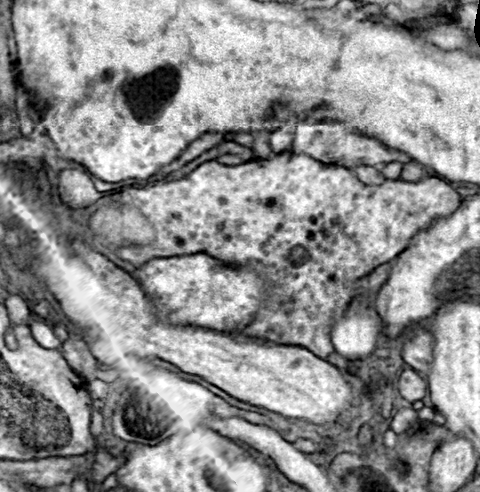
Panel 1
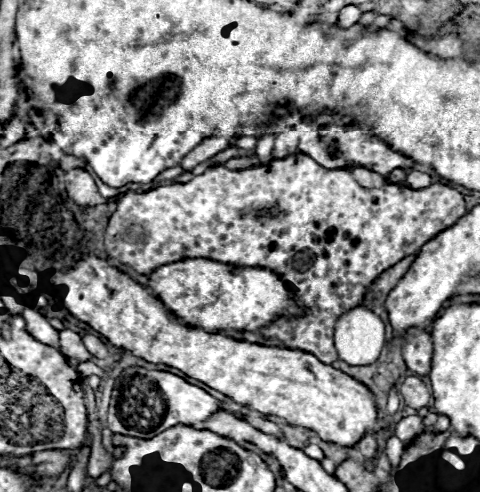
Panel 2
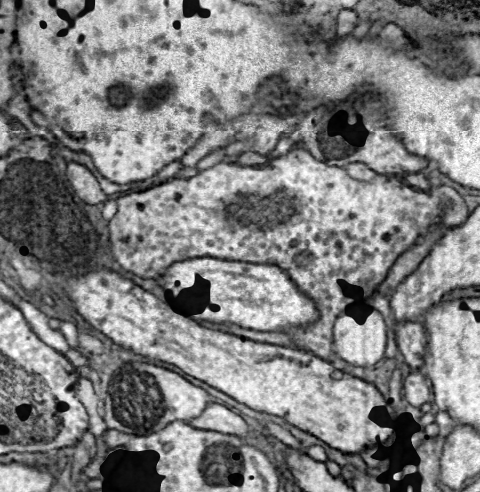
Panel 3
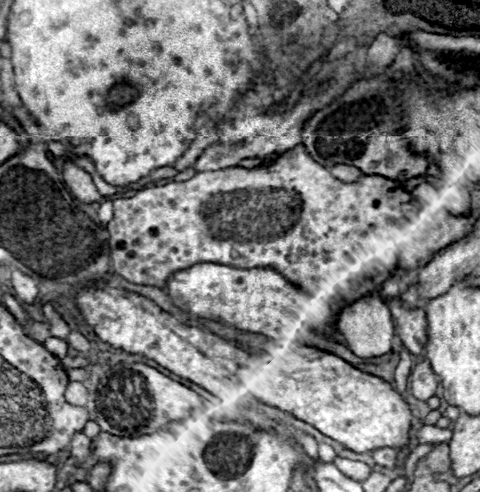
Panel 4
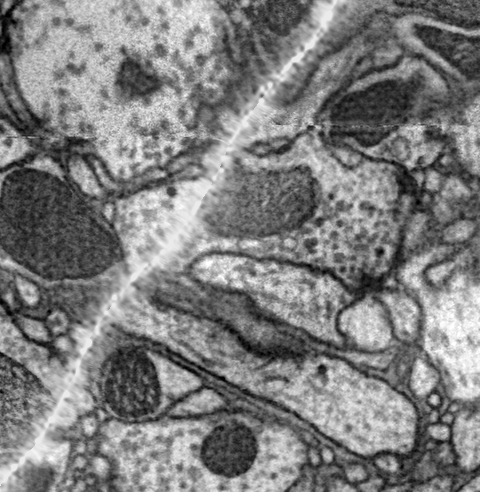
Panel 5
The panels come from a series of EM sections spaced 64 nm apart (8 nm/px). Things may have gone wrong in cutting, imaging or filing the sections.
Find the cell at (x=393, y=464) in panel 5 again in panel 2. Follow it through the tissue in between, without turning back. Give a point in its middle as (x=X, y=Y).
(x=370, y=451)

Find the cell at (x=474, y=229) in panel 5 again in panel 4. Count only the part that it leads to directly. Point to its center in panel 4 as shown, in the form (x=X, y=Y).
(x=439, y=229)

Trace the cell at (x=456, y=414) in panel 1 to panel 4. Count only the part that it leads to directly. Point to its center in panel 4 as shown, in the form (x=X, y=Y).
(x=471, y=343)

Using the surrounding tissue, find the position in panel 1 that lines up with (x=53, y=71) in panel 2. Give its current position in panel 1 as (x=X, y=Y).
(x=49, y=66)

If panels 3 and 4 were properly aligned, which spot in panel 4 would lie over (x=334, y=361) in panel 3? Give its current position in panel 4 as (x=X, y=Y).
(x=340, y=356)

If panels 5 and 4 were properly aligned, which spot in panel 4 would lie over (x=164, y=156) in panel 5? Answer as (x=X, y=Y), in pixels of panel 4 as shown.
(x=162, y=155)

